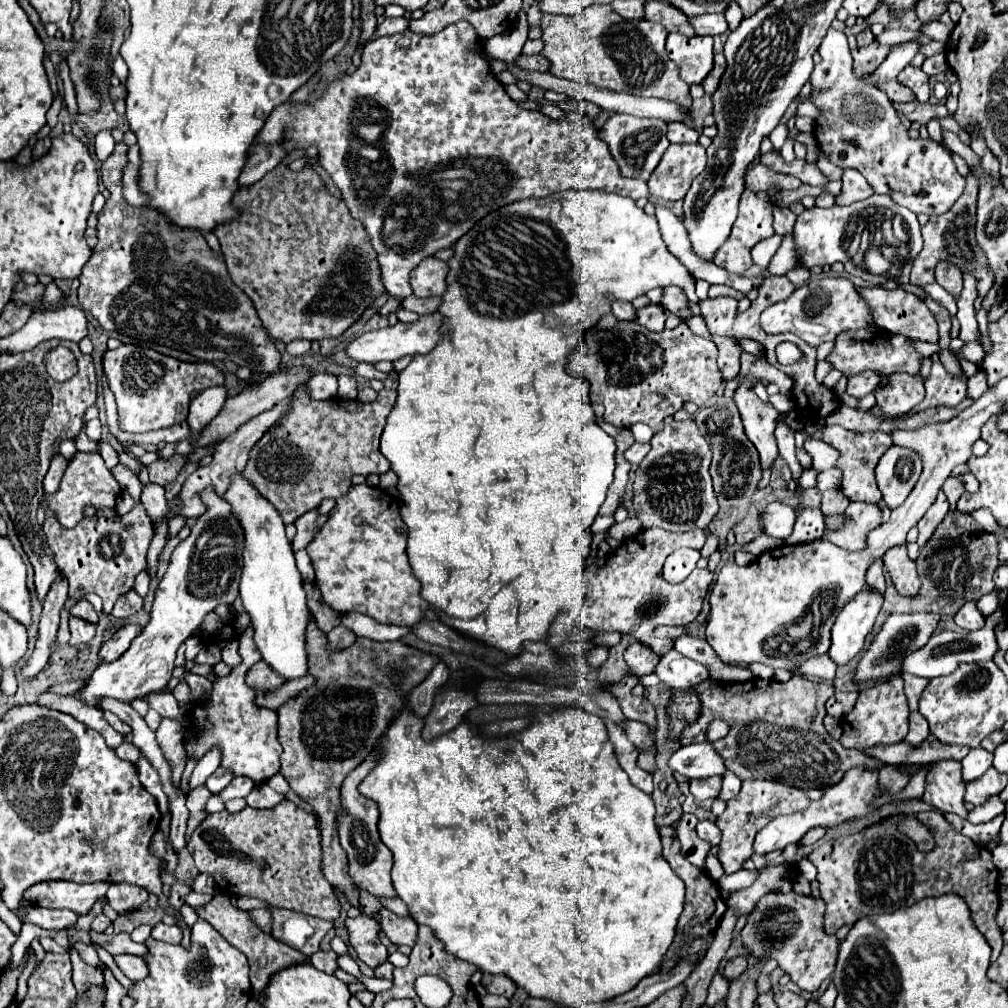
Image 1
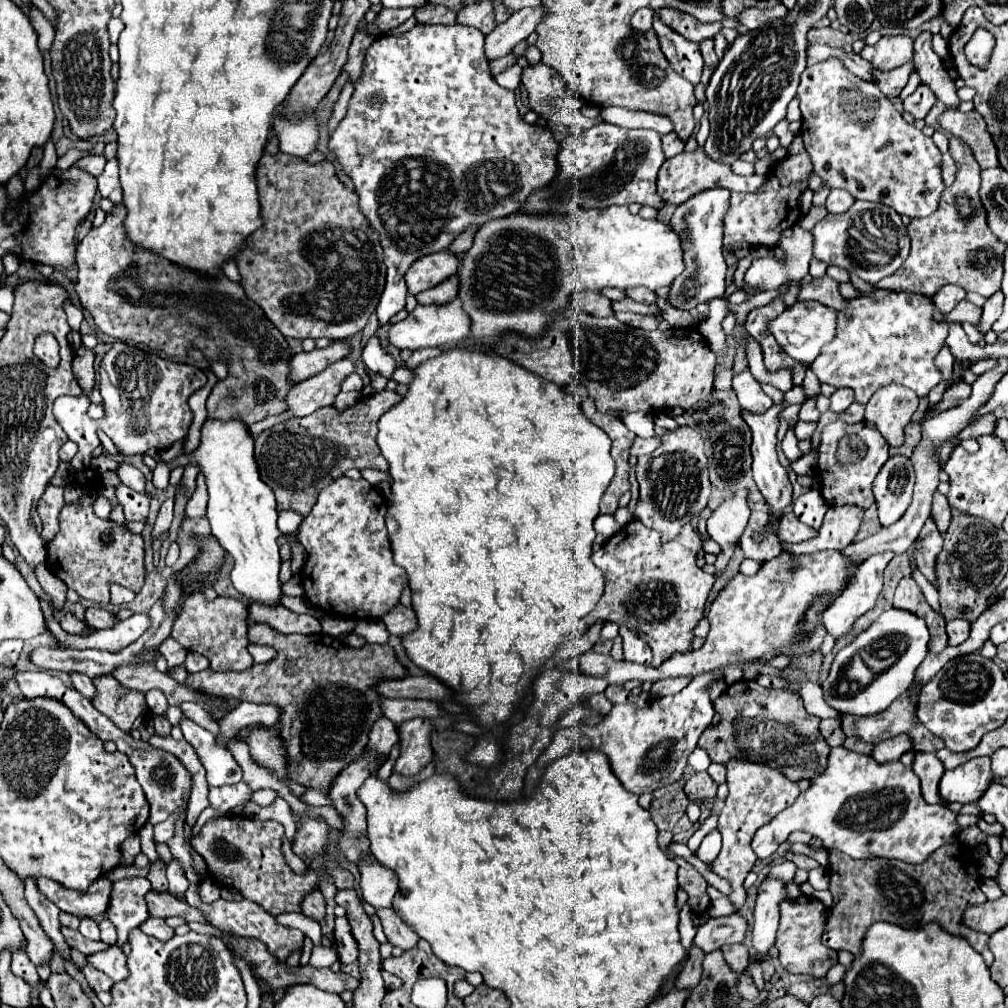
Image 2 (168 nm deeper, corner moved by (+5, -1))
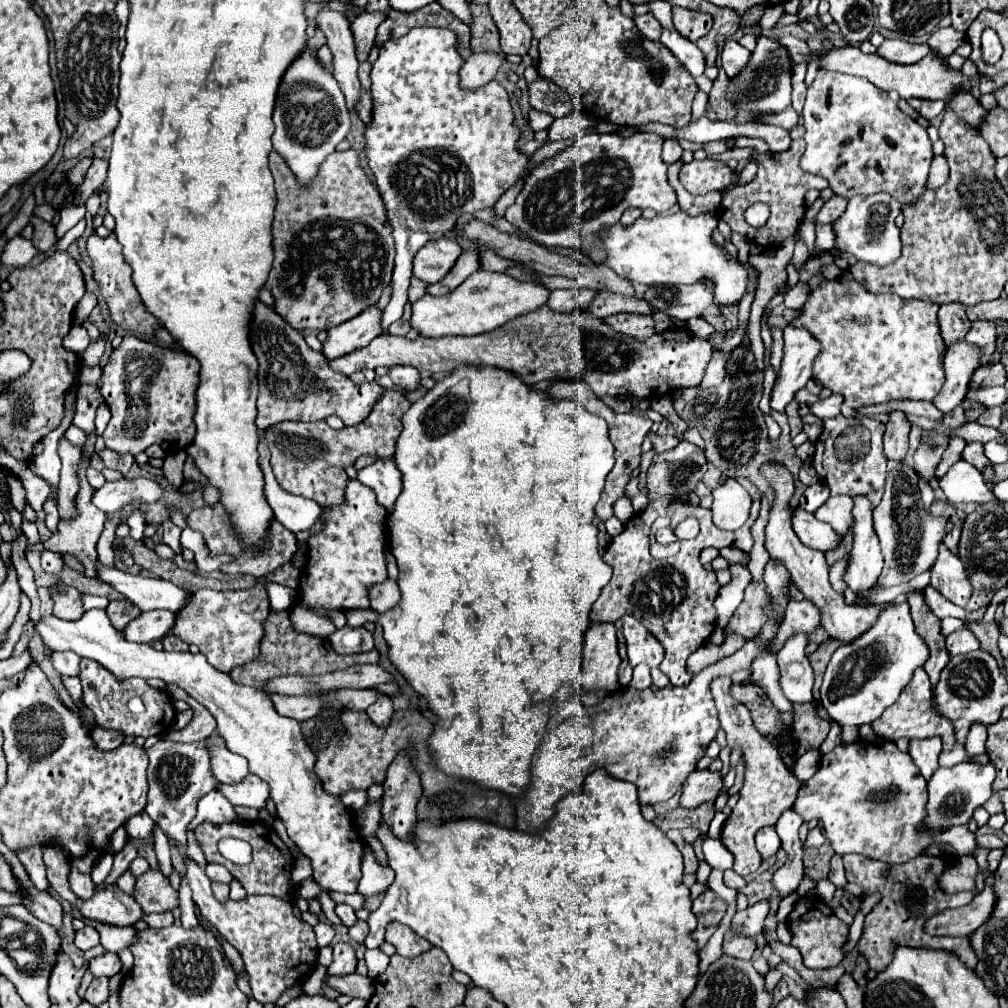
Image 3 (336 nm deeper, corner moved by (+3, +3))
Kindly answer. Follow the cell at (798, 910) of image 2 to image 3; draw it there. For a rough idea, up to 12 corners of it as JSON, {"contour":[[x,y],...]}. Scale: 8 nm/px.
{"contour":[[819,895],[789,915],[791,945],[809,969],[845,959],[849,925]]}

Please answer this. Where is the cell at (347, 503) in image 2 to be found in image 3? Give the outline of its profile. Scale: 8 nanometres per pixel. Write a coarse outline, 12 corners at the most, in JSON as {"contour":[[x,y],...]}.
{"contour":[[349,479],[307,541],[293,631],[369,607],[387,579],[385,507]]}

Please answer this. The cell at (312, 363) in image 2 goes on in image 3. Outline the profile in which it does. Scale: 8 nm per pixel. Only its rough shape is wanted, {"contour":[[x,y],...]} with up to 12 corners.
{"contour":[[381,309],[329,331],[325,357],[341,357],[369,345],[381,333]]}

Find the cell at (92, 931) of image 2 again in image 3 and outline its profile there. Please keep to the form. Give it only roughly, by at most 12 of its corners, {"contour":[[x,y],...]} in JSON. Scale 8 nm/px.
{"contour":[[93,927],[75,933],[75,945],[87,951],[99,945],[99,933]]}

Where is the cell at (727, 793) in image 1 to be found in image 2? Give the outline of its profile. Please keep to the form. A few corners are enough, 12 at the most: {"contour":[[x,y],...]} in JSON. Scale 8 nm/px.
{"contour":[[713,763],[707,769],[717,785],[727,781],[725,765]]}

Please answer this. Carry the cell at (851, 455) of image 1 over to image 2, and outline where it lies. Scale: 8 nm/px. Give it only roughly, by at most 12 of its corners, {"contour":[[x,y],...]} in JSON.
{"contour":[[867,423],[821,431],[817,469],[831,505],[875,503],[889,445]]}

